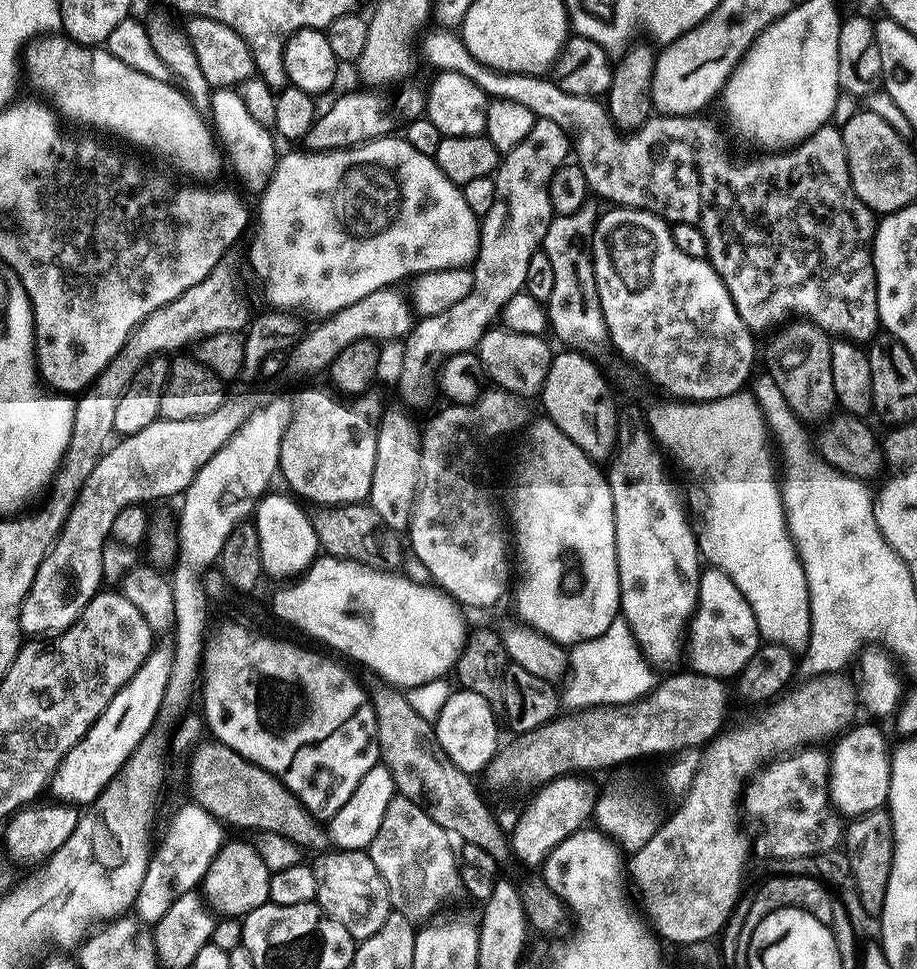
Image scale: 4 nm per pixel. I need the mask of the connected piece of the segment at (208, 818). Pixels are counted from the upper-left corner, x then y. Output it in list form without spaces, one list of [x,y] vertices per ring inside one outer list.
[[[188,802],[185,808],[177,810],[176,817],[169,822],[168,829],[160,840],[160,845],[157,848],[155,845],[151,853],[148,869],[142,878],[140,893],[136,895],[134,912],[145,920],[145,925],[157,924],[162,914],[170,910],[176,897],[193,891],[203,881],[210,862],[223,847],[222,830],[224,828],[221,821],[195,802]]]

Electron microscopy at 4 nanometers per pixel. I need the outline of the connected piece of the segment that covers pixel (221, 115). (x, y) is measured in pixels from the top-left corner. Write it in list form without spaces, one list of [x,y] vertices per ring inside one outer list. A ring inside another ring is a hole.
[[[217,88],[211,93],[210,99],[212,101],[210,124],[218,137],[219,147],[227,163],[228,160],[232,163],[233,174],[240,179],[240,184],[246,191],[263,193],[272,178],[272,172],[276,169],[278,159],[276,144],[272,141],[273,133],[251,117],[242,103],[242,98],[233,89]]]

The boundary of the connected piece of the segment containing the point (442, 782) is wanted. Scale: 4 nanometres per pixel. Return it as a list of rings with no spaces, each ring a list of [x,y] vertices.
[[[365,671],[362,684],[368,693],[376,719],[376,741],[380,747],[379,759],[393,776],[395,791],[407,793],[408,776],[416,779],[420,787],[419,799],[427,805],[430,818],[438,822],[453,837],[461,836],[464,844],[482,846],[496,860],[497,865],[504,866],[510,860],[510,840],[501,821],[484,805],[476,790],[476,784],[469,773],[458,770],[454,762],[442,750],[436,737],[433,721],[422,718],[414,706],[410,706],[407,695],[394,684],[380,679],[374,672]]]

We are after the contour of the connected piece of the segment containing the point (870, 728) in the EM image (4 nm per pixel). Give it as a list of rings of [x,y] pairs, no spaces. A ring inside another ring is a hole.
[[[859,724],[849,727],[835,741],[836,749],[830,752],[828,795],[833,809],[844,818],[865,816],[867,812],[884,808],[888,803],[888,787],[892,773],[890,744],[884,741],[883,734],[874,725]]]

